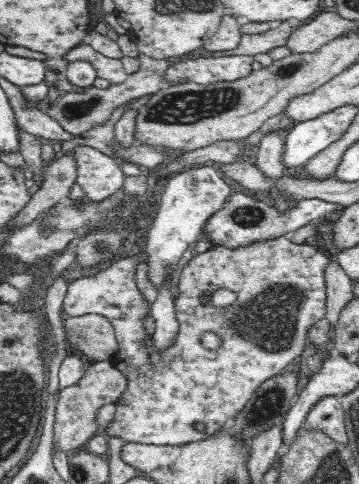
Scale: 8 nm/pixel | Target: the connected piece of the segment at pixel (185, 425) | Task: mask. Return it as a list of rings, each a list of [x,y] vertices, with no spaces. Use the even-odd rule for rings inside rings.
[[[287,235],[266,242],[238,250],[207,248],[206,252],[191,257],[184,264],[180,269],[178,293],[172,297],[178,333],[168,346],[159,350],[152,340],[153,335],[149,335],[144,327],[145,318],[151,315],[150,306],[153,303],[146,300],[146,295],[136,282],[136,270],[144,262],[142,256],[135,254],[125,257],[105,271],[68,283],[61,307],[64,313],[69,318],[102,315],[112,323],[115,330],[117,347],[110,361],[115,362],[116,369],[126,378],[127,384],[115,403],[114,419],[101,430],[107,439],[118,437],[122,443],[154,445],[198,441],[222,428],[228,417],[238,415],[265,379],[279,374],[289,364],[295,364],[308,345],[311,328],[325,319],[324,269],[331,257],[310,243],[291,243]],[[220,289],[235,293],[236,301],[228,307],[216,307],[216,304],[212,304],[212,295]],[[212,333],[218,337],[219,346],[214,351],[204,351],[202,336]],[[198,423],[202,429],[196,428]]]

